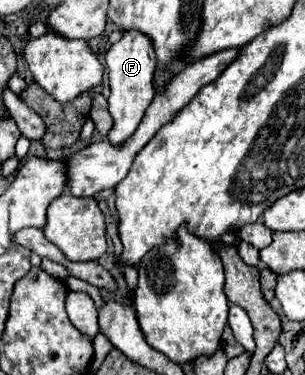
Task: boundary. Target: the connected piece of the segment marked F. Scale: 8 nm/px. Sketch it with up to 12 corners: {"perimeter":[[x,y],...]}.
{"perimeter":[[142,32],[106,52],[108,104],[122,144],[154,98],[156,52]]}

